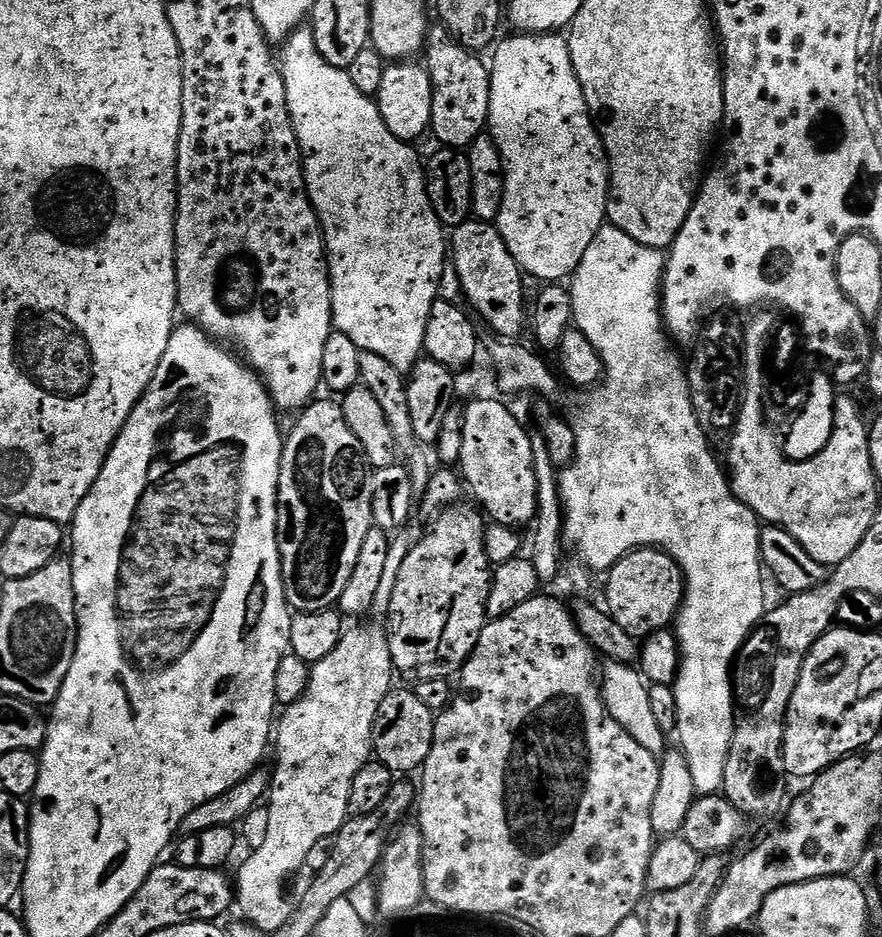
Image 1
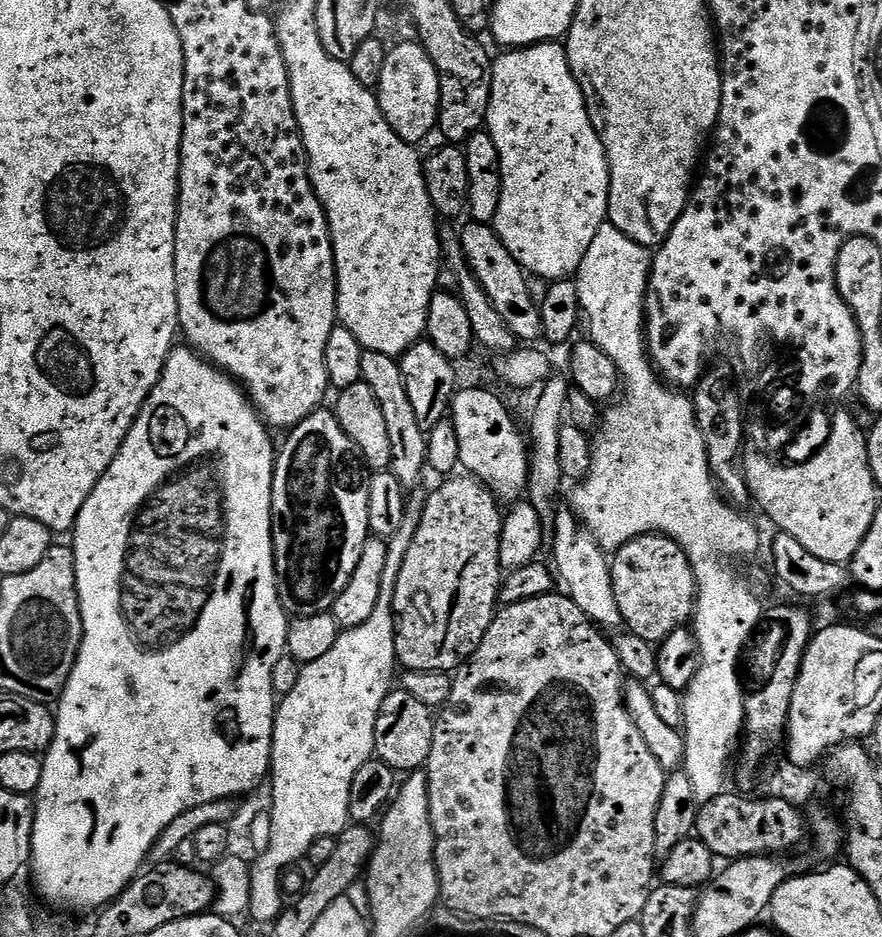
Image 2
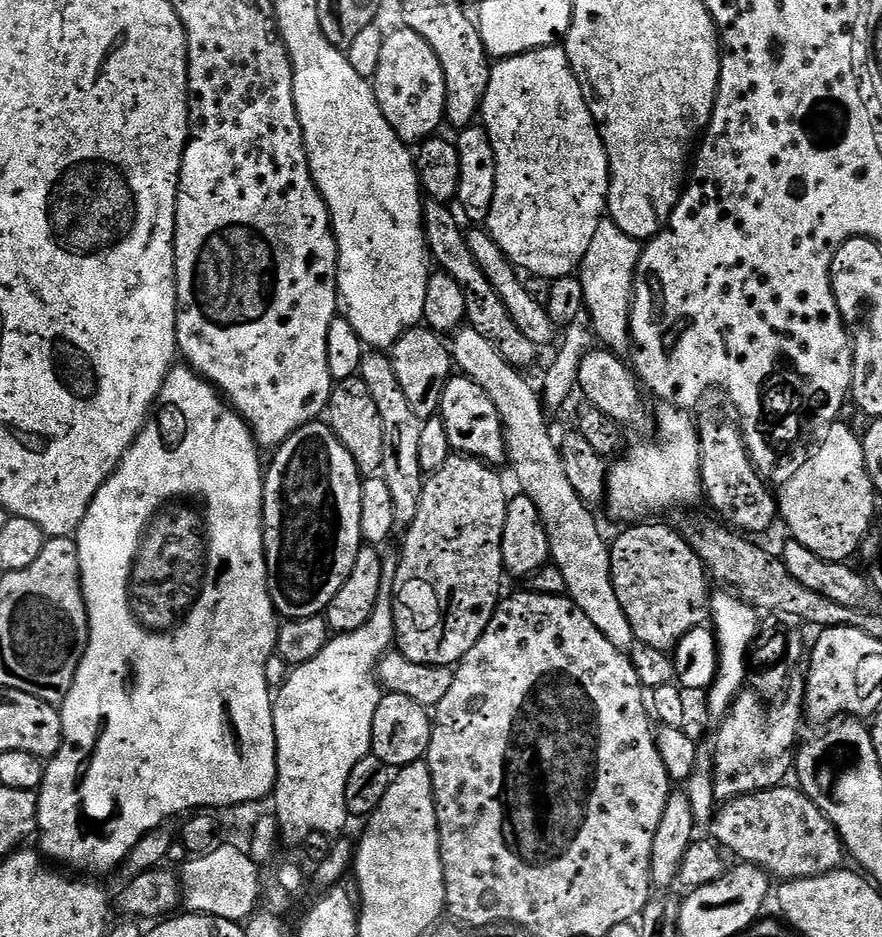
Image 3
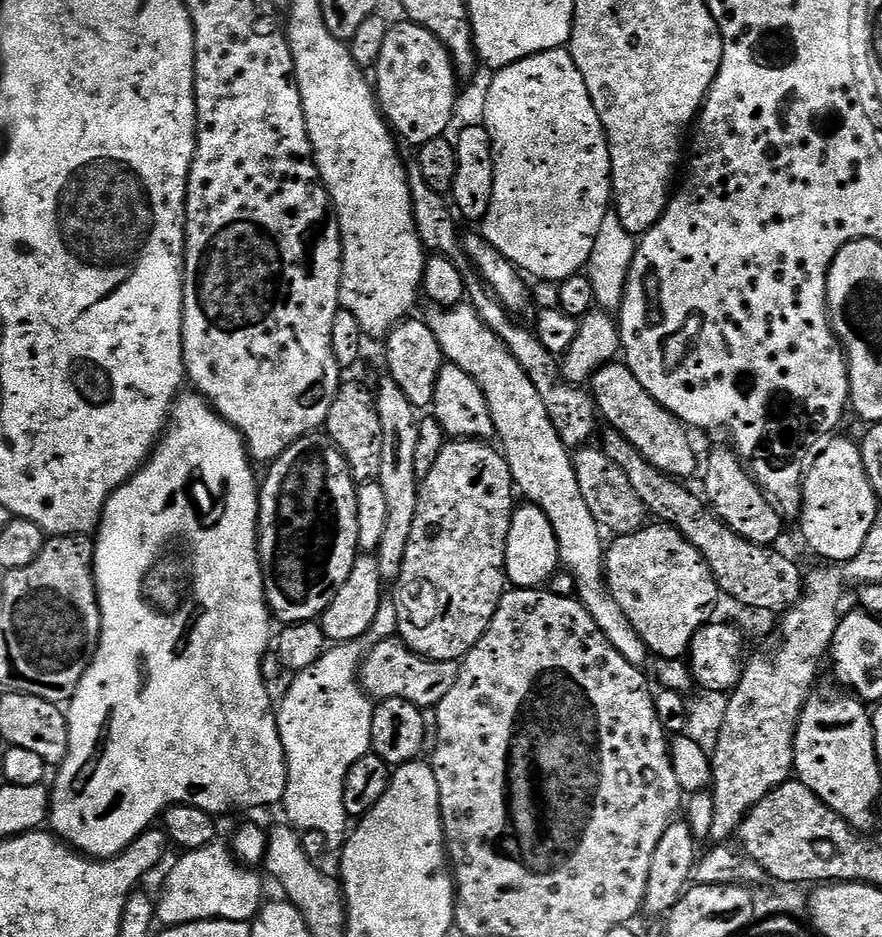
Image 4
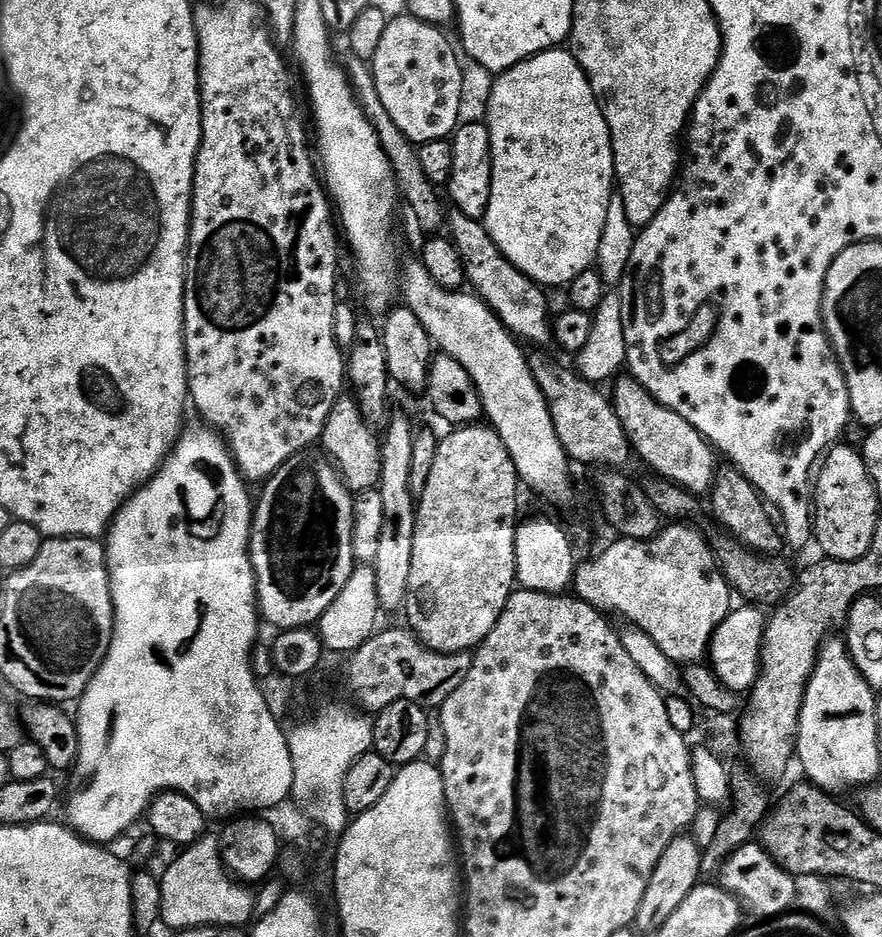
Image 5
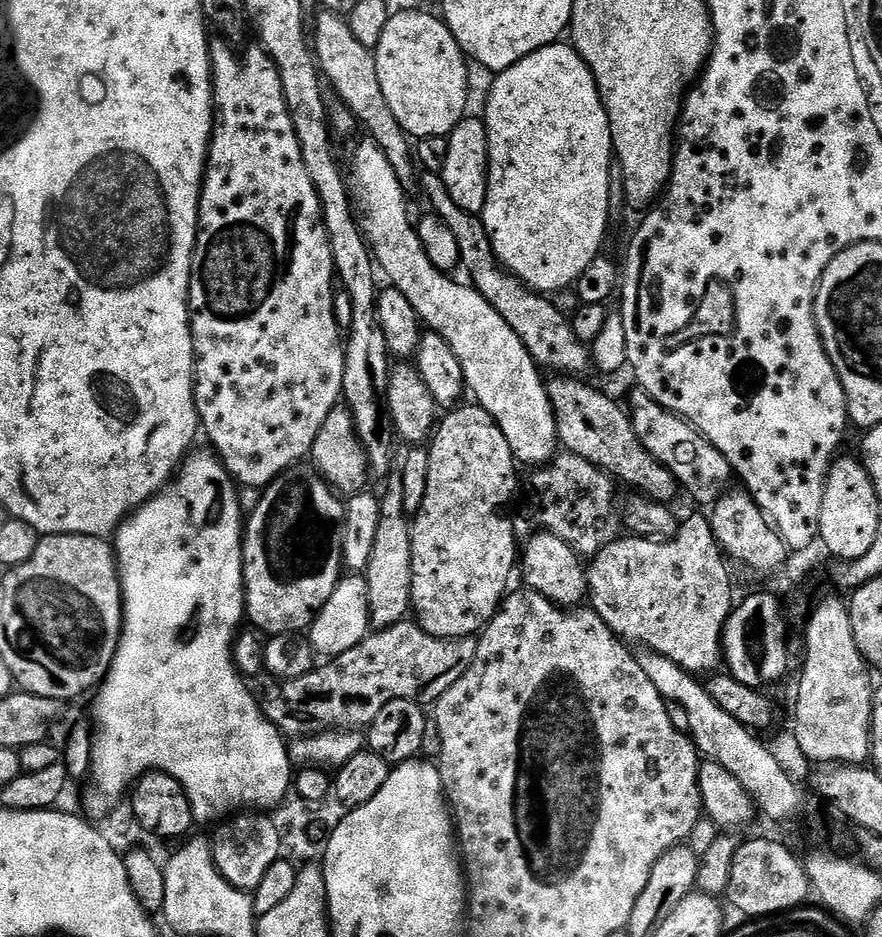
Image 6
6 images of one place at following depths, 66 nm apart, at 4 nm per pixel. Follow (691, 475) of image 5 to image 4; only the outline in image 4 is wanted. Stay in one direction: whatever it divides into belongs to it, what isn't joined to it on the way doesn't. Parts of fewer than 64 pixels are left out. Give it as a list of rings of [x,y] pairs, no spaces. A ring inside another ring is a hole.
[[[623,362],[604,364],[593,374],[590,381],[592,398],[601,421],[609,429],[622,434],[626,441],[632,443],[641,455],[659,471],[673,478],[697,475],[696,448],[688,437],[689,429],[672,413],[656,401],[653,396],[634,378],[628,365]],[[688,431],[688,432],[687,432]]]

